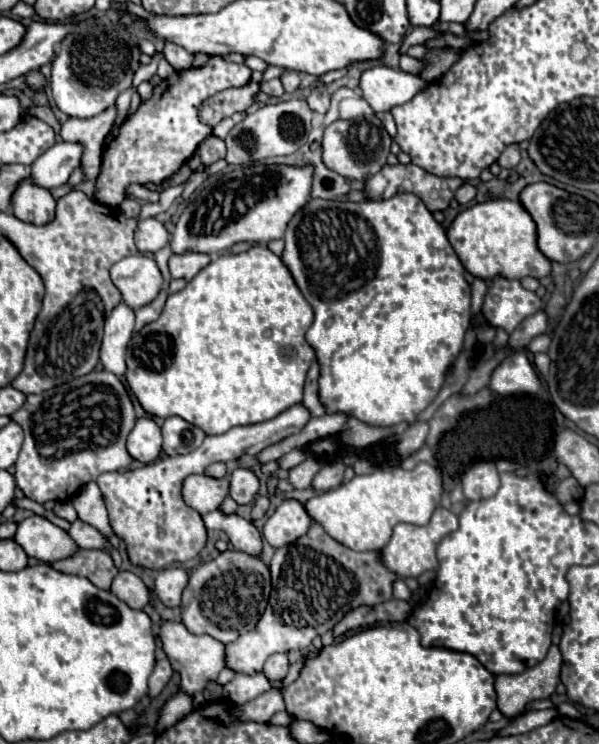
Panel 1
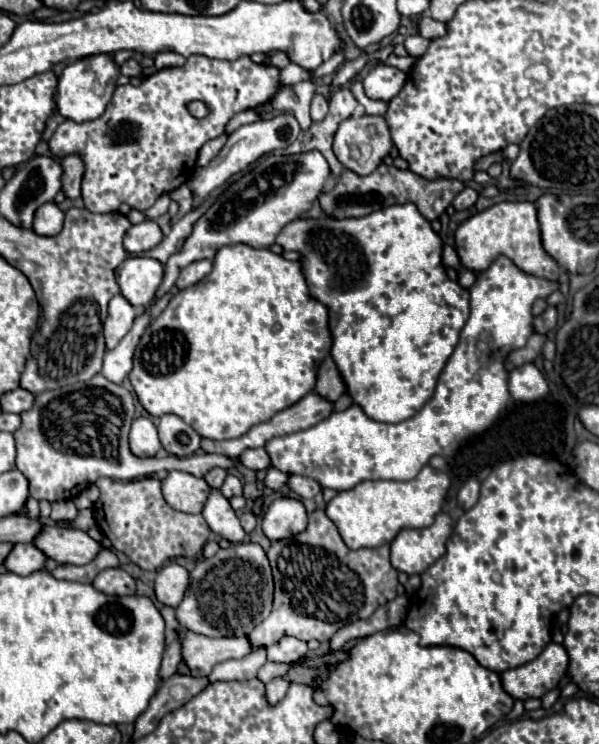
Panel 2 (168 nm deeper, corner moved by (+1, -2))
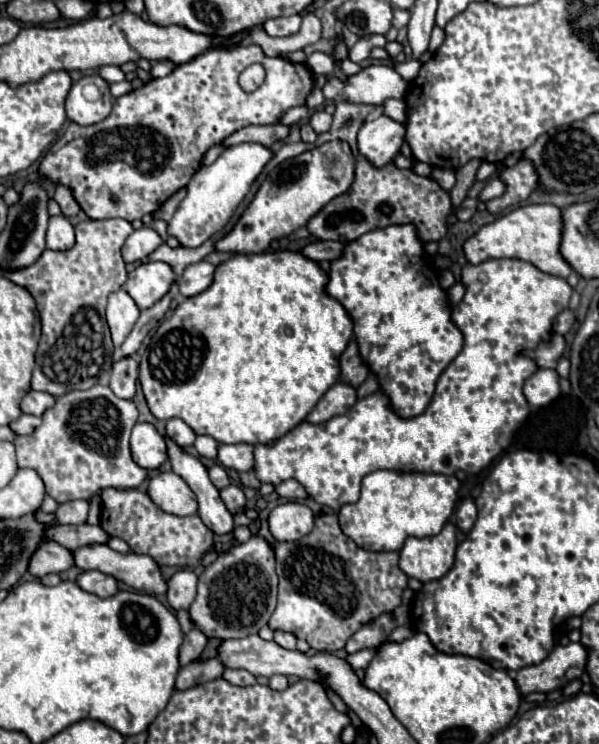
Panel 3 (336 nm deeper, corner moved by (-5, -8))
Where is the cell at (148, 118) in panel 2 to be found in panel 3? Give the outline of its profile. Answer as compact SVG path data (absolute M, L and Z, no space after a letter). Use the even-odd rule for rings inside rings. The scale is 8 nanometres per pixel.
M246 46L246 48L236 48L236 50L210 50L210 52L202 54L202 56L196 56L192 62L186 62L186 64L176 66L168 76L164 76L164 78L154 78L154 80L150 80L148 84L144 84L142 88L132 90L132 92L128 92L128 94L116 98L116 100L114 100L114 108L112 108L112 114L110 114L106 120L102 120L102 122L98 122L98 124L92 124L92 126L70 124L68 130L66 130L66 136L62 134L62 138L56 140L56 142L52 144L52 148L48 150L48 154L44 156L44 160L42 160L42 164L40 164L40 174L42 174L44 178L50 178L50 180L54 180L54 182L60 182L60 184L70 186L70 190L72 190L74 198L78 200L78 204L82 206L82 210L84 210L90 218L94 218L94 220L104 220L104 218L124 218L124 220L128 220L128 222L140 220L144 214L150 214L150 212L158 210L172 194L176 194L180 188L184 188L184 186L190 182L190 178L194 176L194 172L200 168L202 156L206 154L208 148L212 148L214 144L220 144L228 134L232 134L232 132L236 132L236 130L240 130L240 128L244 128L244 126L250 126L250 124L276 124L284 110L294 108L294 106L304 106L306 96L312 92L312 88L314 88L314 80L312 80L312 72L310 72L308 66L304 66L304 64L292 64L290 60L280 58L280 56L278 56L278 58L268 58L268 56L262 54L262 48L260 48L260 46ZM254 62L260 62L260 64L264 66L264 70L266 70L266 80L262 82L260 88L256 88L254 92L248 94L248 92L244 92L244 90L240 88L238 76L240 76L240 72L242 72L244 68L248 68L248 66L254 64ZM112 196L118 198L116 204L112 202Z

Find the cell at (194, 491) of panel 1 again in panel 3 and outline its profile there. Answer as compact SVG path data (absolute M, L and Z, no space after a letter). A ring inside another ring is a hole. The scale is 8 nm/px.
M160 472L150 478L148 494L164 512L176 516L192 516L198 512L198 502L186 480L174 472Z

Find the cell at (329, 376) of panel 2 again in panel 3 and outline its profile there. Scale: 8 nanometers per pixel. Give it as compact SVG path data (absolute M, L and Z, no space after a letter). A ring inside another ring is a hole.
M350 340L348 348L342 352L340 356L340 382L350 384L352 388L358 388L358 384L362 384L368 376L368 368L362 364L360 354L358 354L358 346L354 340Z

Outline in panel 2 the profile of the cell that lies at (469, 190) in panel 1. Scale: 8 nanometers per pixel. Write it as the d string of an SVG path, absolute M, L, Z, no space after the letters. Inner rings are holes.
M464 188L464 190L454 198L452 206L454 206L456 210L466 210L466 208L470 208L470 206L476 202L476 198L478 198L478 194L476 194L472 188Z

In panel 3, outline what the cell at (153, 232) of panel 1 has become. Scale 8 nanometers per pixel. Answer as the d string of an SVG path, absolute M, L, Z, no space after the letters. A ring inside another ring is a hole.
M144 226L140 230L134 230L126 238L126 242L122 246L122 258L124 258L124 262L146 260L148 254L152 254L160 244L162 244L162 238L158 236L158 232Z

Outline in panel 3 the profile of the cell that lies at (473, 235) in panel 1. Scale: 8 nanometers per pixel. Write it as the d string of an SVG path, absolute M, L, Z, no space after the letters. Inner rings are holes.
M530 204L520 206L502 218L482 226L474 236L470 236L462 250L470 264L482 264L492 258L518 258L524 262L534 264L540 272L566 278L572 268L570 264L560 256L560 232L562 232L562 214L560 208L552 204Z

